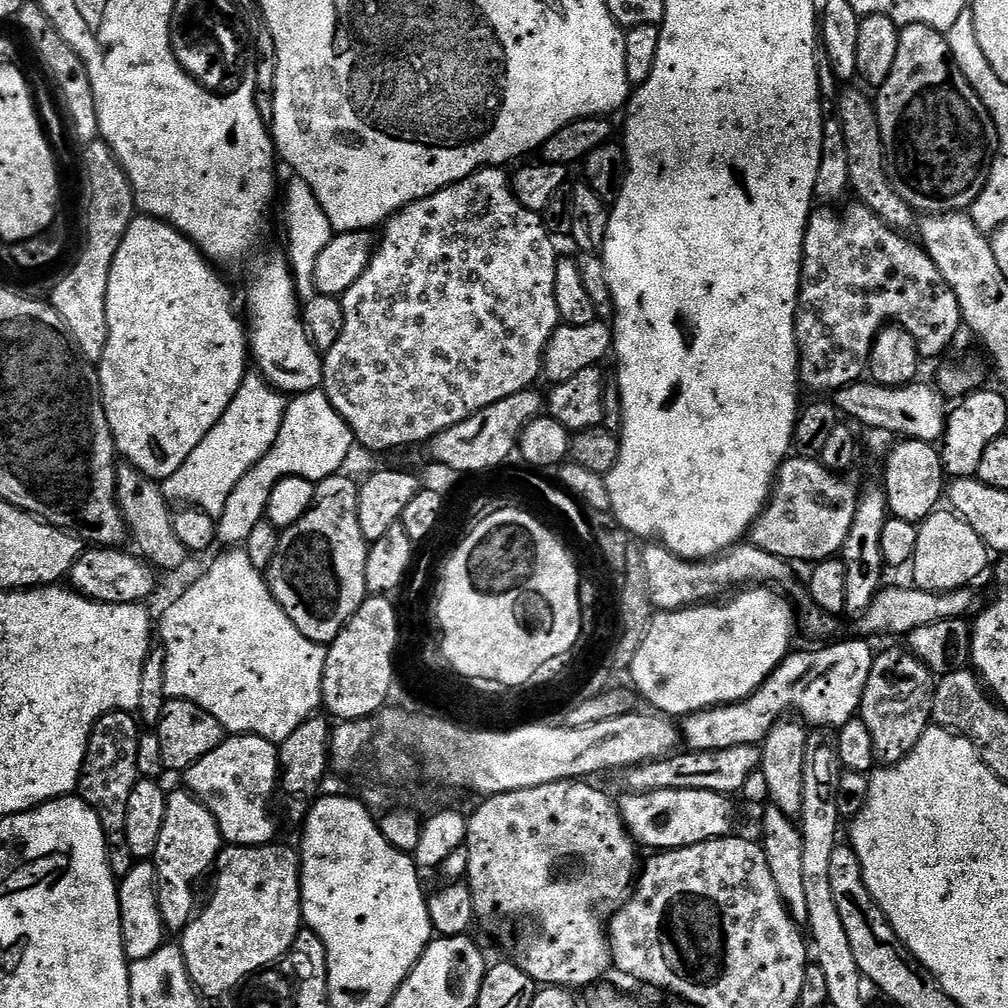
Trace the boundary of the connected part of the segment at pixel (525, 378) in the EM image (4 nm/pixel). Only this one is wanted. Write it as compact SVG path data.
M489 166L479 168L474 174L459 180L457 184L446 186L418 202L395 212L383 225L384 237L379 237L372 253L372 261L366 266L362 278L350 286L342 297L344 306L344 325L342 334L338 334L338 342L323 353L324 378L322 390L330 398L334 410L350 426L355 443L372 452L388 452L391 448L408 448L411 444L427 445L442 430L450 430L450 426L458 426L458 422L466 422L478 410L486 410L486 406L494 406L494 402L502 402L502 398L510 398L510 394L518 394L522 390L533 387L542 376L544 367L544 351L562 321L558 314L558 302L554 302L554 270L558 253L557 241L546 230L541 213L526 210L522 202L512 193L512 181L503 167Z

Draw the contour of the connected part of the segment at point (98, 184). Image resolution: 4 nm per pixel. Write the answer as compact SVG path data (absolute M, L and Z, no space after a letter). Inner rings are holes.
M97 138L83 145L84 169L80 180L84 183L84 249L76 265L61 278L52 292L50 303L60 315L76 351L89 362L99 362L106 350L108 323L106 322L106 290L110 270L118 246L122 246L126 230L134 219L132 183L124 168L116 161L112 147Z

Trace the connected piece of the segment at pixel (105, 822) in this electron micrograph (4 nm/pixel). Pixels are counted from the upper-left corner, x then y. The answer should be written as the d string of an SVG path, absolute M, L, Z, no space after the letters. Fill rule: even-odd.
M107 712L92 727L86 746L86 758L82 762L78 795L98 814L104 836L108 840L108 865L113 876L130 874L134 858L126 842L126 805L130 802L130 790L141 779L138 770L138 742L142 735L141 725L131 712Z

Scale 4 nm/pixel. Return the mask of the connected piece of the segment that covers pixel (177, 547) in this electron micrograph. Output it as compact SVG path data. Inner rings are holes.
M120 466L116 469L116 505L120 508L122 518L128 527L131 543L136 543L135 551L157 569L165 568L172 572L190 559L190 553L184 543L176 536L174 516L168 507L170 501L164 489L157 481L137 468Z

